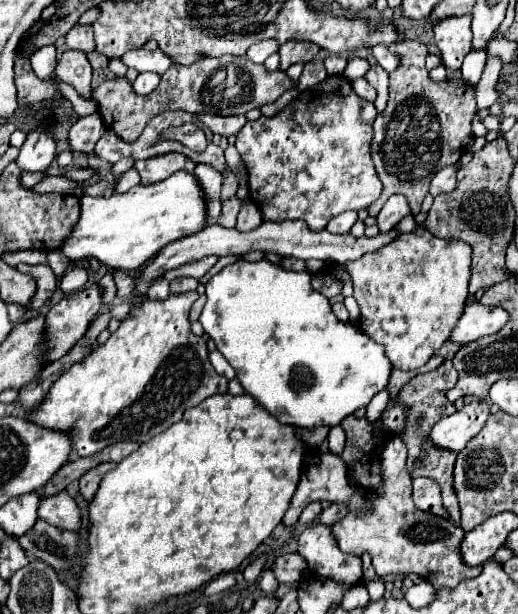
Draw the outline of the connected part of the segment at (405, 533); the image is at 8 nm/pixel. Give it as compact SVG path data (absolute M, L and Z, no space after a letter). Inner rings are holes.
M400 437L388 439L382 453L382 485L376 493L364 493L372 503L366 511L348 513L344 519L332 525L332 535L344 553L362 555L370 553L378 577L386 575L406 575L416 573L436 589L456 587L462 579L480 575L480 567L466 567L460 555L460 541L464 531L448 519L424 513L412 503L412 477L406 469L406 445Z

